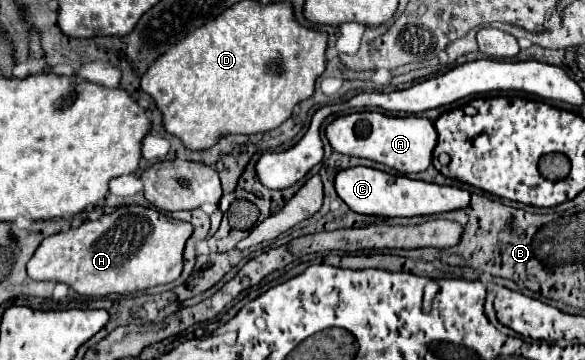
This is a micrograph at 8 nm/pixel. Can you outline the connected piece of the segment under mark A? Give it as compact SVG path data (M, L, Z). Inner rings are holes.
M378 111L342 115L326 127L326 137L336 153L370 159L396 169L402 175L426 171L432 163L432 151L438 141L434 123L430 119L414 117L414 115L388 117Z

